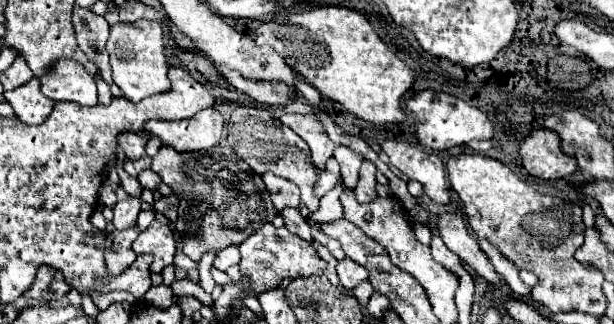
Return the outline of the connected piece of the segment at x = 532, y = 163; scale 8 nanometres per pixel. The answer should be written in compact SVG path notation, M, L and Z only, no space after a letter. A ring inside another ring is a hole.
M535 129L521 143L523 167L539 179L563 179L577 171L577 159L563 153L561 139L555 131Z

